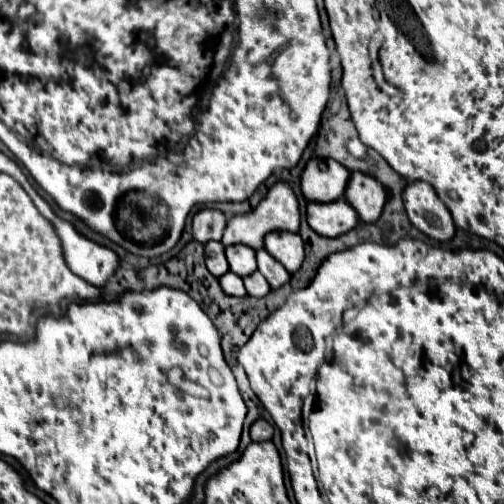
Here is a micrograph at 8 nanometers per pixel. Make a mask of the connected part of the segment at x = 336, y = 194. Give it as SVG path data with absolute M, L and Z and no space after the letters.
M313 157L301 173L301 193L311 203L329 203L343 197L349 171L333 159Z

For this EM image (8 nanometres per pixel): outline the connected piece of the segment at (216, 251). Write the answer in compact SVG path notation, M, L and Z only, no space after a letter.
M209 241L205 245L205 259L207 259L207 269L215 277L221 277L229 271L229 265L225 261L225 247L219 241Z

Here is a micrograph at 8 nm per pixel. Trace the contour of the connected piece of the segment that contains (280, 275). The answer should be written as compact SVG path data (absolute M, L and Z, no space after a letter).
M265 249L257 251L257 269L263 273L263 277L267 279L271 289L279 289L281 285L285 285L291 279L287 269L279 261L275 261Z

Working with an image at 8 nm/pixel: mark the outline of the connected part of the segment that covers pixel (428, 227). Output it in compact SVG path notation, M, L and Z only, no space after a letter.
M407 183L403 191L405 209L409 221L427 237L437 243L445 243L455 235L455 223L449 215L449 209L435 195L433 187L427 183Z

